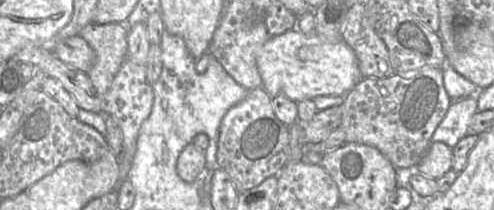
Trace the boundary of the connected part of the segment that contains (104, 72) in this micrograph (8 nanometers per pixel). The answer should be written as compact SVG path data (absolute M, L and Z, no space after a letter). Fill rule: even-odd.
M90 23L80 32L95 52L95 62L86 72L99 96L105 97L117 72L127 58L129 28L125 23Z

